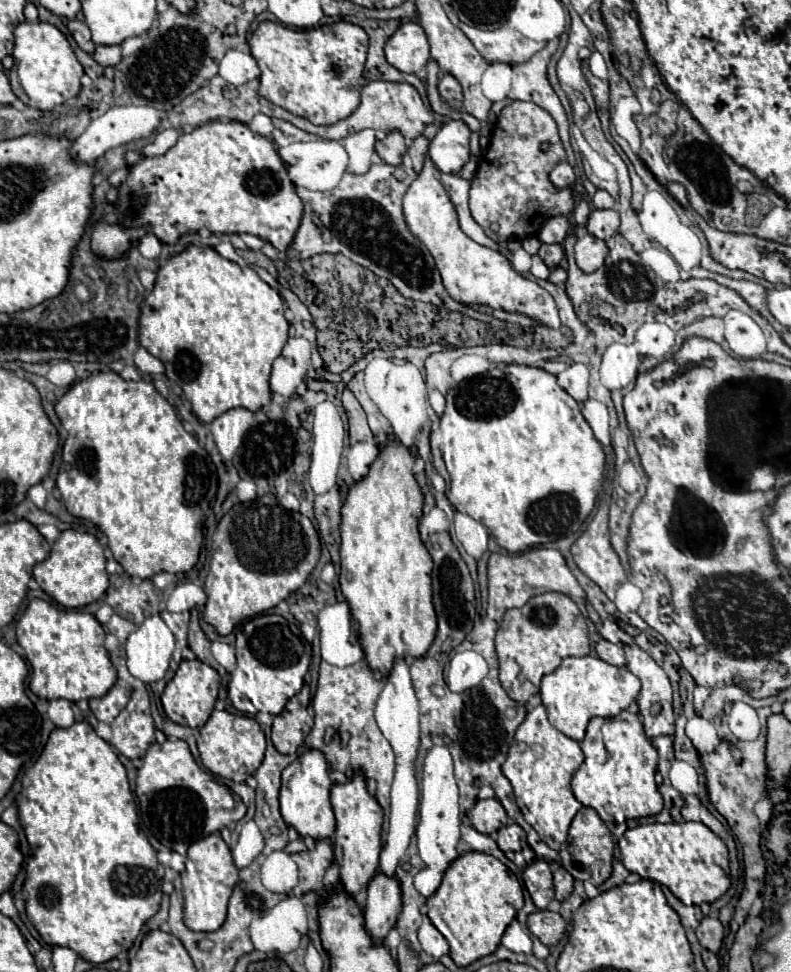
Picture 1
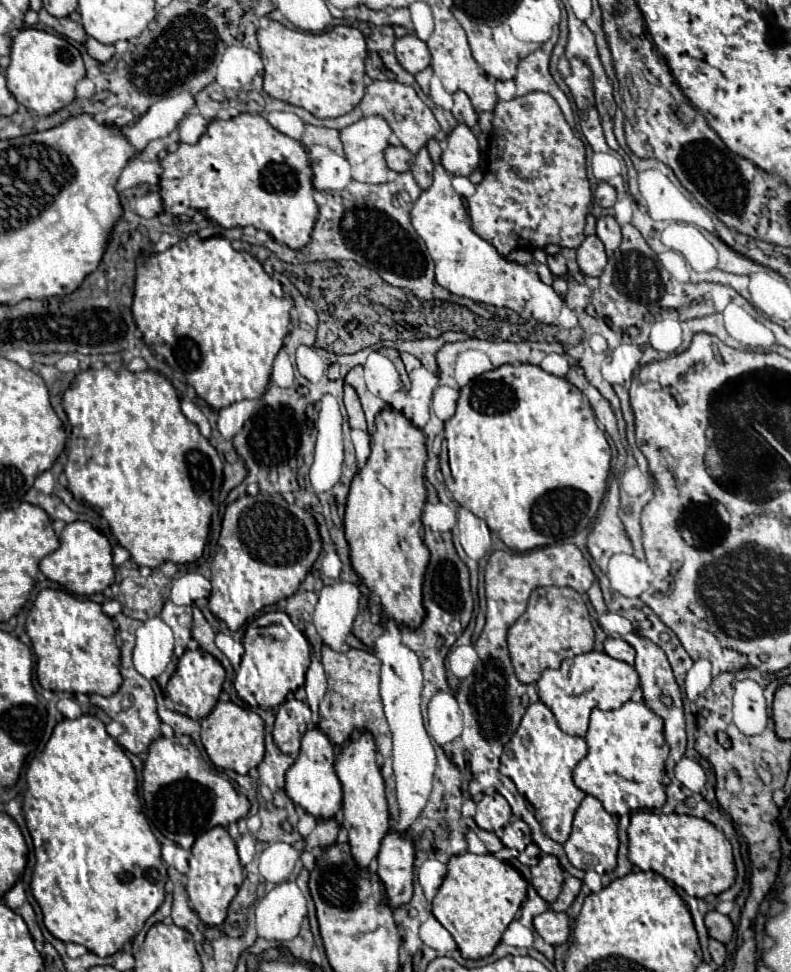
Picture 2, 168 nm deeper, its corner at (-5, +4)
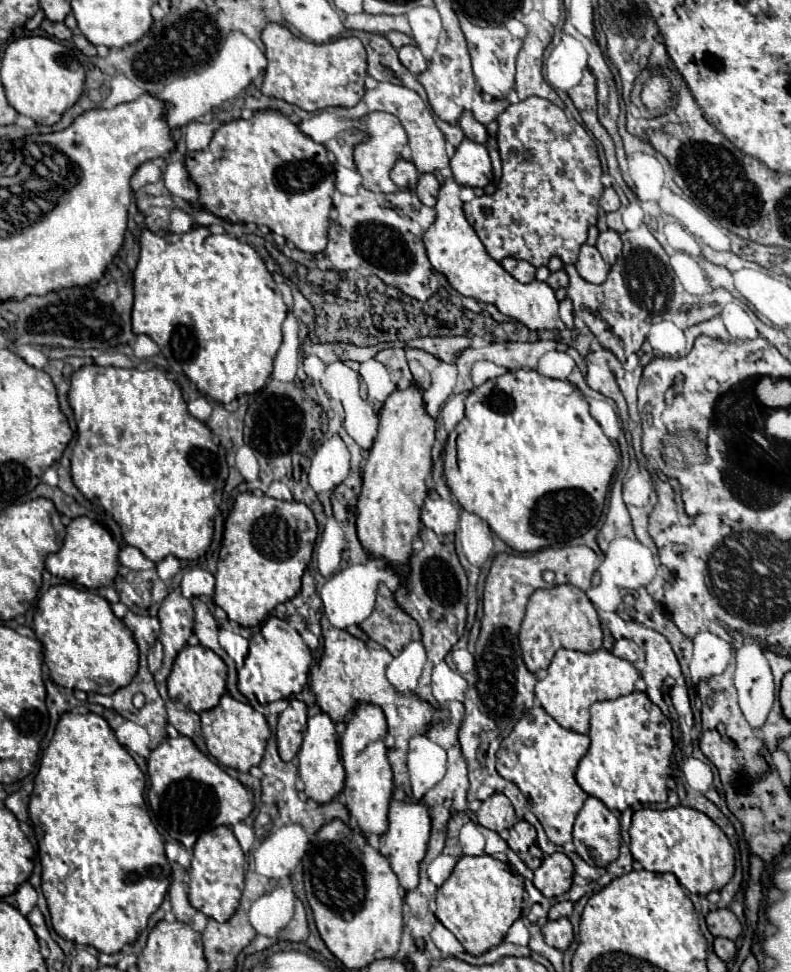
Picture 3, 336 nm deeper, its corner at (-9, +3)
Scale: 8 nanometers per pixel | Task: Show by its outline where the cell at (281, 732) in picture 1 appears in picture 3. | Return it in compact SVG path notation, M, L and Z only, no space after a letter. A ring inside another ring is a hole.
M291 699L289 707L279 715L277 725L277 749L283 761L293 761L303 743L303 731L307 725L307 705L299 699Z

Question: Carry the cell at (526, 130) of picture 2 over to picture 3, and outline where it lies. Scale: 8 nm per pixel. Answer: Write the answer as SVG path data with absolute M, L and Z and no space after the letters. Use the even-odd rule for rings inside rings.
M529 97L525 101L519 101L517 105L509 105L499 115L497 123L499 123L497 143L503 163L501 183L497 185L493 195L475 197L473 201L463 205L465 217L479 235L485 251L495 261L515 257L525 259L535 267L547 265L551 257L559 257L565 265L575 263L579 257L579 261L575 263L579 275L593 285L601 285L607 279L611 267L601 259L597 247L583 245L587 241L587 229L597 223L599 199L605 189L601 183L603 169L593 137L575 119L569 119L563 109L541 97Z

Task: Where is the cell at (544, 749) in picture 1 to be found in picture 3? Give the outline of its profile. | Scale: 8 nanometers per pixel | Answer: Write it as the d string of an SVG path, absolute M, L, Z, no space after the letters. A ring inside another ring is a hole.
M531 707L503 739L497 751L497 773L515 783L527 795L531 813L541 821L547 837L555 845L571 841L573 821L589 797L575 781L575 769L589 749L589 737L563 729L543 707Z

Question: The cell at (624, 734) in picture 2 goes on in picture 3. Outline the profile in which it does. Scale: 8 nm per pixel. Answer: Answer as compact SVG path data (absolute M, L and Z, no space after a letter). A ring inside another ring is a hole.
M633 691L615 701L599 701L591 707L589 751L579 761L575 779L579 787L601 799L611 811L625 811L633 805L667 801L669 759L673 753L671 721L651 703L647 693Z

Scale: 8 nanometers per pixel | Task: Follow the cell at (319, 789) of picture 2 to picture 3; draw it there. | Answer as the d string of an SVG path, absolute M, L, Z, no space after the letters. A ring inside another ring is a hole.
M321 711L317 715L307 717L307 729L297 759L299 759L299 777L305 785L305 793L309 799L317 803L329 803L339 795L339 791L343 789L345 771L343 761L339 759L339 737L335 731L335 723L327 713Z

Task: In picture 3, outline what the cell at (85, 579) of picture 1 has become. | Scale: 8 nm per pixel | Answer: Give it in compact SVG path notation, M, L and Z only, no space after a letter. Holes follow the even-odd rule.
M77 517L67 527L63 547L57 553L51 553L47 557L45 567L49 569L51 575L61 577L73 585L97 589L97 587L111 585L113 579L117 577L117 571L119 571L117 553L119 553L119 545L103 525L99 525L89 517Z

